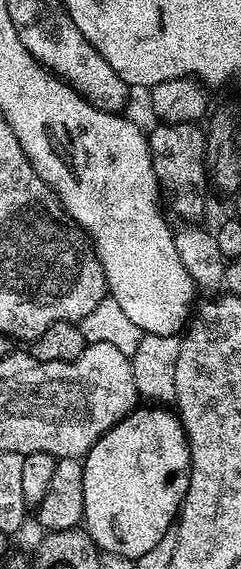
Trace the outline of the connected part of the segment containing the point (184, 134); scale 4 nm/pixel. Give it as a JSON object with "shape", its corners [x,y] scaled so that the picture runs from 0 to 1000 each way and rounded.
{"shape":[[[664,216],[651,221],[635,234],[627,230],[610,236],[610,244],[660,330],[685,341],[730,337],[734,371],[763,385],[813,385],[830,374],[830,337],[842,336],[846,325],[855,332],[863,308],[863,293],[846,288],[846,274],[863,264],[851,228],[813,216]]]}

